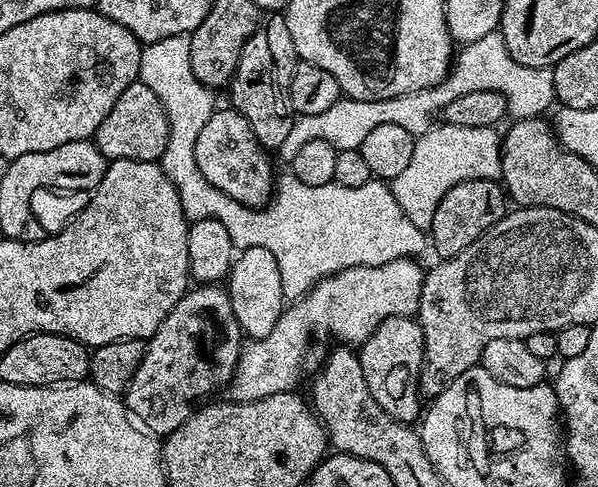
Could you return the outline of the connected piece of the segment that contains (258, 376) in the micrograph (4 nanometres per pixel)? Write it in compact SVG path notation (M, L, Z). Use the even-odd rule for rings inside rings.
M400 258L378 266L347 268L326 278L320 278L304 296L290 301L284 307L278 322L265 338L252 339L242 345L241 359L238 360L233 379L229 381L227 387L228 397L234 402L250 402L292 391L296 387L293 385L300 380L301 373L305 370L305 361L313 350L313 341L316 338L325 342L329 337L333 337L334 343L357 348L369 339L371 332L375 332L379 324L383 324L383 320L391 316L416 315L426 275L426 271L421 270L419 263L420 261L412 258Z

